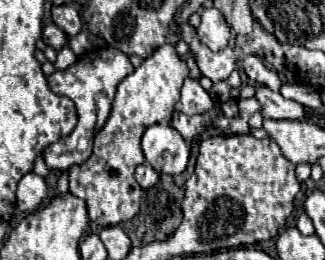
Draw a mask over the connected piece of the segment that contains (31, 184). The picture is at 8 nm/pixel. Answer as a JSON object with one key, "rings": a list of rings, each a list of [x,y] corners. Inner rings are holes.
{"rings":[[[27,173],[21,177],[17,185],[17,209],[19,211],[23,213],[35,211],[45,197],[47,197],[47,185],[43,177],[35,173]]]}

